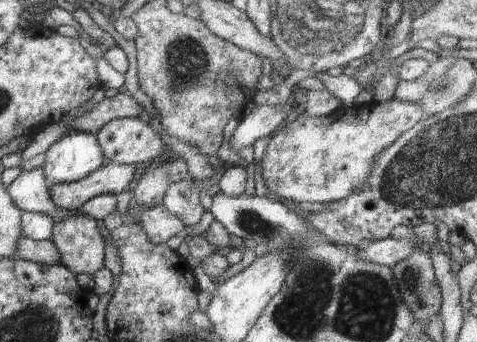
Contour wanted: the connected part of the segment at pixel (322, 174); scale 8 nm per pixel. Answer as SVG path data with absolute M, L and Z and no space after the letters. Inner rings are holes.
M395 97L387 102L371 101L354 107L341 106L332 113L331 118L316 118L300 112L292 117L291 122L286 122L283 128L271 135L270 143L262 157L262 177L266 182L268 192L291 199L297 203L325 203L344 199L353 193L360 193L362 187L368 183L369 171L377 155L388 147L399 135L408 128L414 127L427 115L421 105L400 101Z

